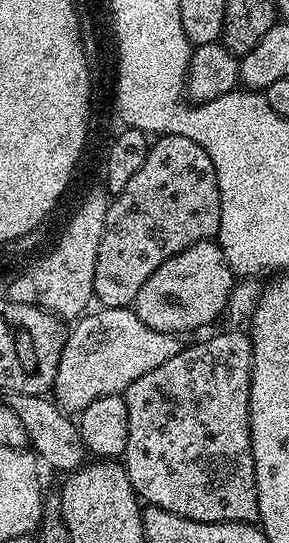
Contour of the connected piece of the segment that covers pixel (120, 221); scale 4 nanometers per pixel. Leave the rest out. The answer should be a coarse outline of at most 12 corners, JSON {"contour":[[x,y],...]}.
{"contour":[[158,136],[109,202],[94,298],[132,306],[216,238],[211,155]]}

